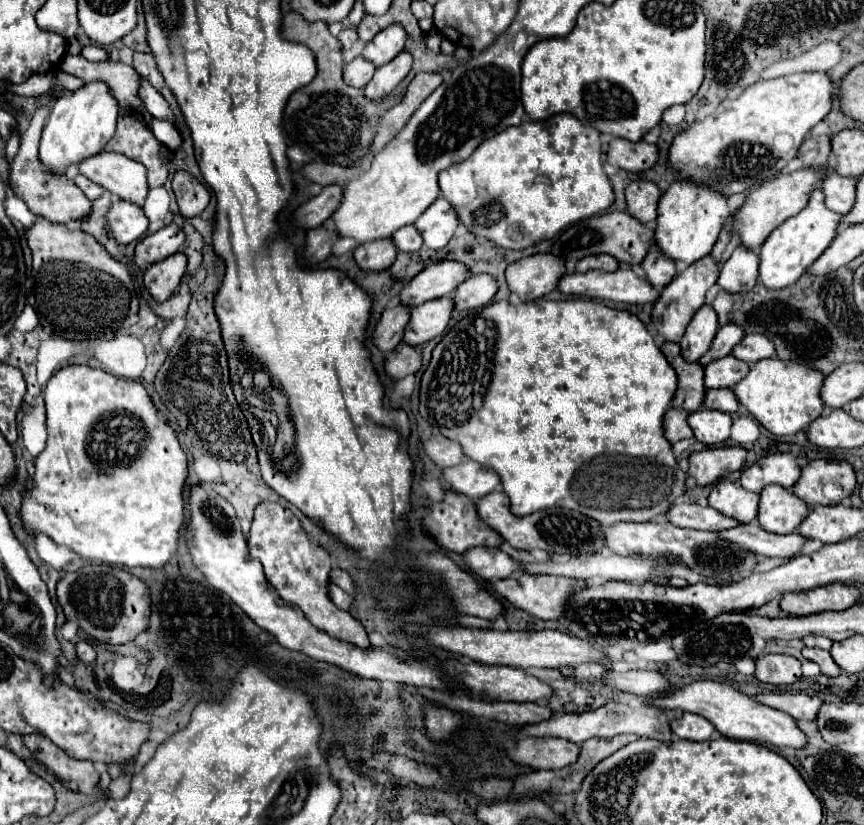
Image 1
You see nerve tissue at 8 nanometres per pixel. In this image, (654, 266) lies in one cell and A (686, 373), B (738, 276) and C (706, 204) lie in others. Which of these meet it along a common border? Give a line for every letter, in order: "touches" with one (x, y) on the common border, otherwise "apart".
A: apart
B: apart
C: touches (667, 257)

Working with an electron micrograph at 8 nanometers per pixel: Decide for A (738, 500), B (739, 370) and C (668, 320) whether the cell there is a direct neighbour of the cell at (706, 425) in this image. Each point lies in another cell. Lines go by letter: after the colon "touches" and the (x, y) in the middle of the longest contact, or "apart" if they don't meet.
A: apart
B: apart
C: apart

